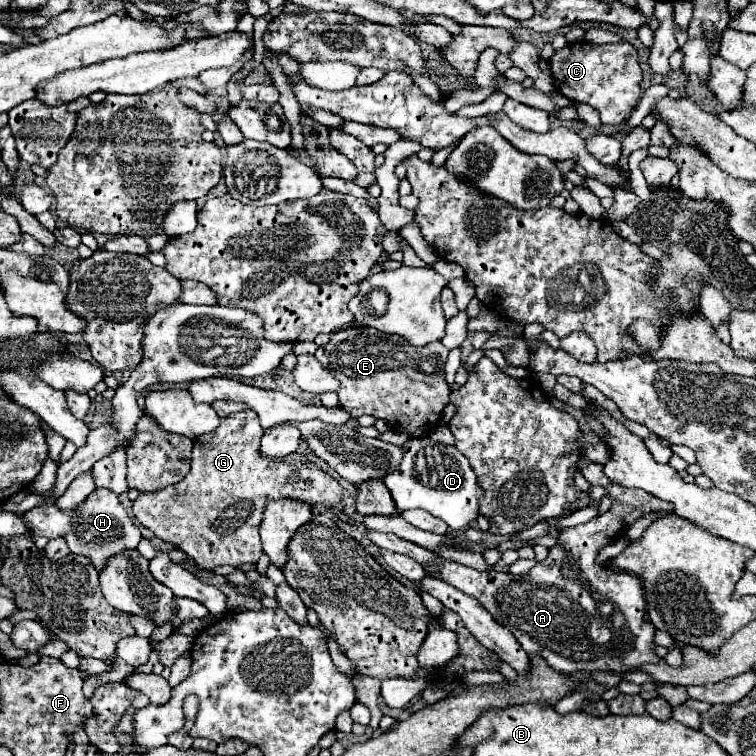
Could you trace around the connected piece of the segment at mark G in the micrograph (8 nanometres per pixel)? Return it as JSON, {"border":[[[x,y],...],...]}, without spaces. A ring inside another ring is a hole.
{"border":[[[244,410],[222,418],[214,432],[208,432],[194,442],[192,468],[188,476],[154,494],[140,494],[134,500],[134,516],[158,538],[172,542],[196,560],[200,568],[214,570],[218,566],[256,564],[262,556],[258,526],[268,500],[296,498],[308,506],[334,508],[344,500],[344,488],[318,464],[302,452],[286,458],[262,458],[258,442],[264,428],[258,414]]]}

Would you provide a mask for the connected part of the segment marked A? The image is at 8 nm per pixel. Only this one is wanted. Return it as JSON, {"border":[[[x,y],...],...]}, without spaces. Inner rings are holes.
{"border":[[[588,464],[586,468],[582,468],[582,474],[592,486],[606,488],[606,494],[612,498],[610,510],[600,516],[594,516],[586,524],[560,530],[558,544],[548,548],[548,558],[544,562],[538,562],[528,574],[510,576],[506,572],[496,572],[496,570],[478,572],[474,568],[460,566],[450,560],[438,562],[432,570],[440,580],[444,580],[444,582],[456,586],[458,590],[462,590],[464,594],[476,598],[494,616],[494,620],[500,626],[508,628],[516,636],[516,640],[522,644],[522,648],[530,656],[544,658],[548,662],[548,666],[554,668],[556,672],[572,674],[576,670],[600,670],[600,672],[624,674],[630,670],[640,670],[644,664],[656,664],[662,660],[654,650],[656,628],[646,618],[646,600],[644,600],[642,580],[630,572],[614,570],[614,568],[606,566],[606,562],[598,564],[596,558],[604,546],[614,542],[614,534],[616,534],[616,540],[622,538],[626,534],[626,530],[640,516],[650,514],[650,512],[672,512],[674,508],[670,506],[670,502],[664,502],[640,488],[624,488],[624,486],[610,482],[604,474],[602,464]]]}

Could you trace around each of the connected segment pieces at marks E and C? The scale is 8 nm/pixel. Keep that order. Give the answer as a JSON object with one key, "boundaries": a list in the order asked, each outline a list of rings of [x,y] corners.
{"boundaries":[[[[354,326],[334,332],[330,342],[320,346],[314,356],[340,380],[340,406],[352,418],[364,414],[384,418],[392,430],[410,432],[418,438],[428,436],[440,422],[442,408],[450,394],[444,378],[448,348],[442,342],[430,342],[420,348],[410,346],[410,342],[398,334],[394,336],[370,326]]],[[[574,42],[554,50],[548,66],[554,76],[556,92],[572,102],[590,104],[600,112],[604,124],[622,124],[636,108],[642,96],[642,70],[638,64],[638,50],[630,42],[620,44],[592,44]]]]}

